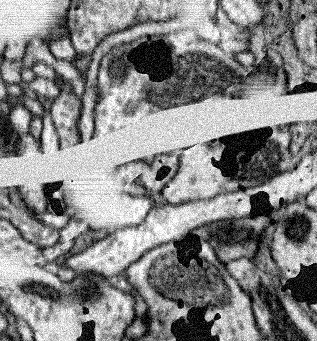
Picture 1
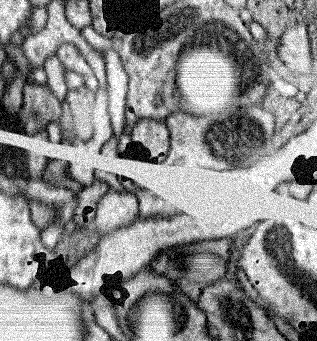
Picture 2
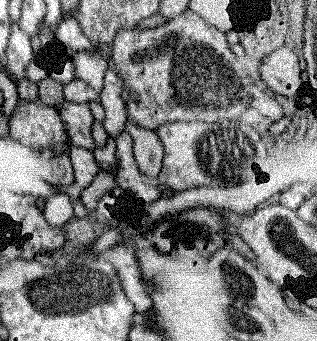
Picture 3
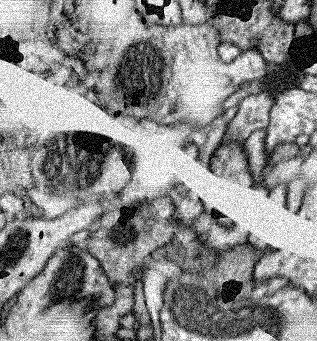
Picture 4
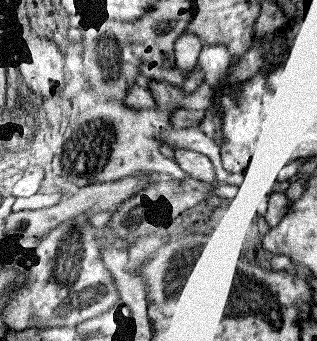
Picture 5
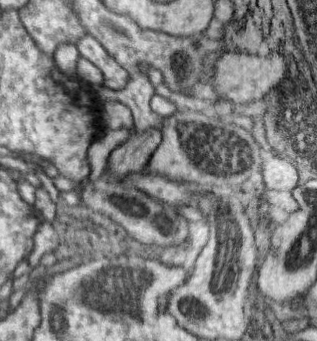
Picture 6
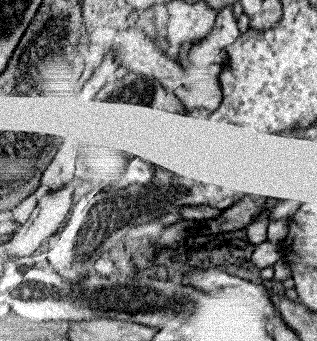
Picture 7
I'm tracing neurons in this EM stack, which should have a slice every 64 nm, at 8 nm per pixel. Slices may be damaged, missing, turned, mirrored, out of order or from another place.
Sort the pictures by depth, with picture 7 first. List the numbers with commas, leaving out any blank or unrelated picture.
7, 6, 5, 4, 3, 2, 1

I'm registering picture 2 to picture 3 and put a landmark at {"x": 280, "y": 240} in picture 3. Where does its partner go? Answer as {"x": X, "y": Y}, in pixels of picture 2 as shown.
{"x": 275, "y": 255}

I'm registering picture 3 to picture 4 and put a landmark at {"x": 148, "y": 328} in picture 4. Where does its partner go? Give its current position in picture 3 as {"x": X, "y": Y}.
{"x": 152, "y": 325}

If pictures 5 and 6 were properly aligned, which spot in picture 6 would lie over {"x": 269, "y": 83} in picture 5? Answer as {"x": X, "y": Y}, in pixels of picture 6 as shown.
{"x": 14, "y": 97}

